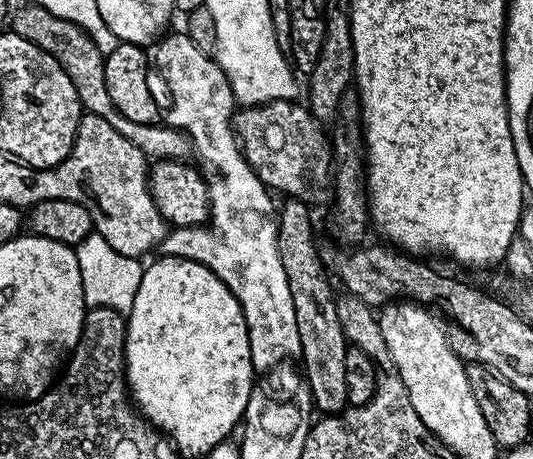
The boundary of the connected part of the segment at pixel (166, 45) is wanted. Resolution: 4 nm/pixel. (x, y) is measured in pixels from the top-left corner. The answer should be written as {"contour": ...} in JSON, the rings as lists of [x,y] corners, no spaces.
{"contour":[[[187,33],[165,34],[155,48],[154,67],[160,70],[168,86],[168,99],[172,104],[166,107],[167,126],[183,131],[192,143],[195,158],[204,162],[203,170],[208,181],[210,197],[210,222],[203,227],[177,227],[169,230],[159,245],[164,255],[177,255],[193,259],[210,268],[234,293],[242,313],[246,317],[246,329],[250,337],[250,357],[257,372],[279,368],[288,358],[299,356],[298,321],[294,321],[294,301],[290,297],[290,281],[286,281],[286,269],[282,269],[282,257],[278,257],[278,207],[272,204],[273,192],[264,186],[256,171],[246,161],[236,138],[233,123],[238,110],[236,97],[228,80],[228,74],[221,69],[209,52],[198,49]]]}

